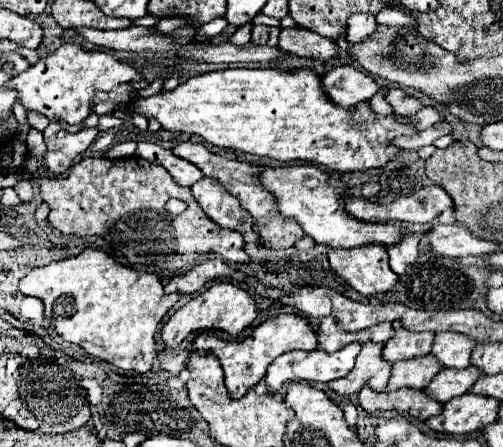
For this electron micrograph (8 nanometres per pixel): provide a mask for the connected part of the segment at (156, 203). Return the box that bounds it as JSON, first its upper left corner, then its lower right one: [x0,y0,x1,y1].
[33,156,251,276]

